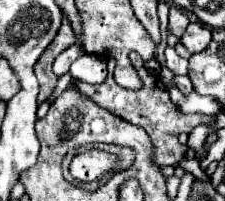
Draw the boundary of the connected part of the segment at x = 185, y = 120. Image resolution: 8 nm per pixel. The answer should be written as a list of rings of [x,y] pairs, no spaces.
[[[131,52],[131,61],[135,62],[135,68],[139,75],[143,75],[143,89],[141,91],[131,91],[131,89],[123,89],[115,83],[114,68],[116,61],[113,57],[107,58],[107,79],[101,83],[101,85],[77,85],[79,91],[83,91],[85,95],[89,95],[95,103],[103,105],[107,111],[123,117],[125,121],[131,121],[133,125],[141,125],[153,139],[153,145],[155,145],[155,161],[159,165],[177,165],[185,151],[187,151],[187,145],[179,145],[177,137],[181,133],[189,133],[193,131],[197,125],[203,123],[203,117],[201,115],[183,115],[169,99],[169,91],[163,87],[159,75],[150,74],[144,67],[143,59],[135,52]]]

